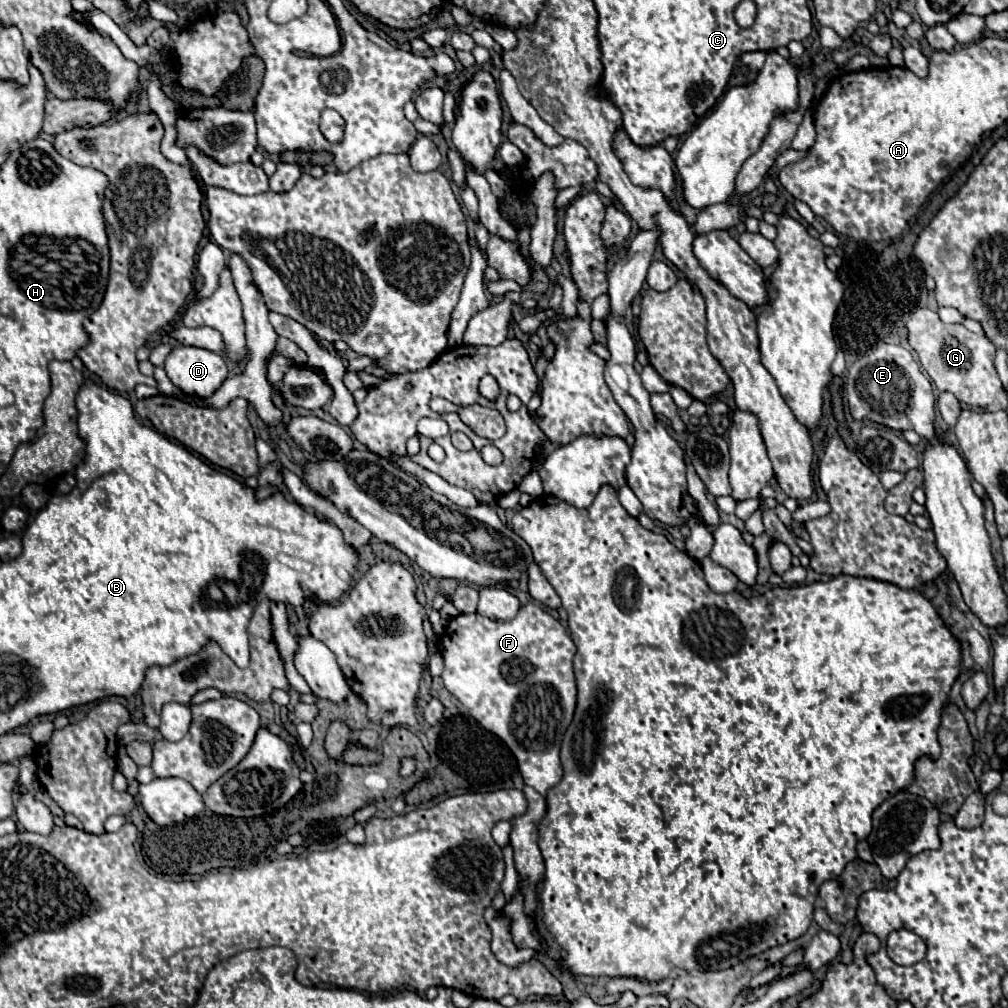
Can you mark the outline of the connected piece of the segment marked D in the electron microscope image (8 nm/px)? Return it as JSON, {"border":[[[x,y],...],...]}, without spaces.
{"border":[[[195,346],[173,348],[165,360],[165,372],[179,390],[199,398],[211,396],[229,374],[221,354]]]}

